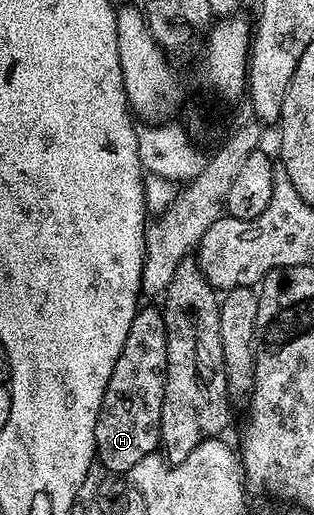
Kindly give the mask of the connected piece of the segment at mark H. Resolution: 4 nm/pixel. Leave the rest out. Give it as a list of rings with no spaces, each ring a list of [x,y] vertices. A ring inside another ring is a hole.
[[[139,307],[132,330],[128,330],[128,338],[124,338],[124,350],[120,350],[120,358],[116,358],[112,378],[108,378],[104,402],[100,402],[100,414],[96,418],[96,460],[108,471],[128,474],[140,458],[159,451],[167,362],[168,338],[162,308]]]

